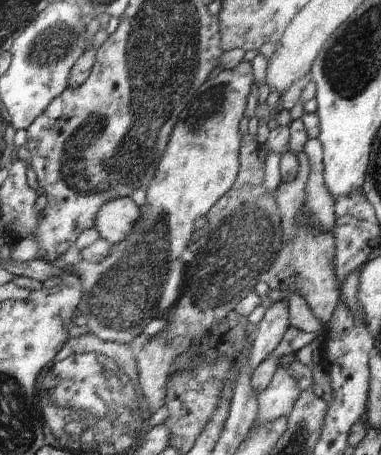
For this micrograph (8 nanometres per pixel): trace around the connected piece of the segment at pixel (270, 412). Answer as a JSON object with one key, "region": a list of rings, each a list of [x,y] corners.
{"region":[[[281,362],[270,383],[258,395],[258,413],[254,424],[261,426],[280,416],[289,416],[301,394],[299,383]]]}

